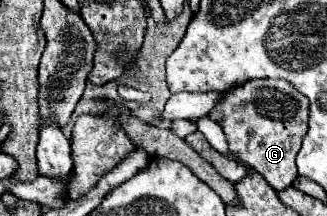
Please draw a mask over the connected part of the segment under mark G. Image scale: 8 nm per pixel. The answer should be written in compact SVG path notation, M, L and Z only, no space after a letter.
M260 78L226 92L224 100L216 104L214 112L210 112L210 118L222 126L230 152L262 174L264 180L280 192L298 176L296 154L308 132L308 104L308 98L294 90L290 82Z

